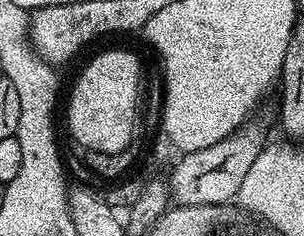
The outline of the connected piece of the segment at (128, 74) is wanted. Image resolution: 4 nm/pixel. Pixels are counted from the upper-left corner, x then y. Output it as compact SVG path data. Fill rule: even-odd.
M103 51L87 63L71 91L67 127L86 150L117 154L128 150L135 133L135 110L139 107L139 59L131 51Z

